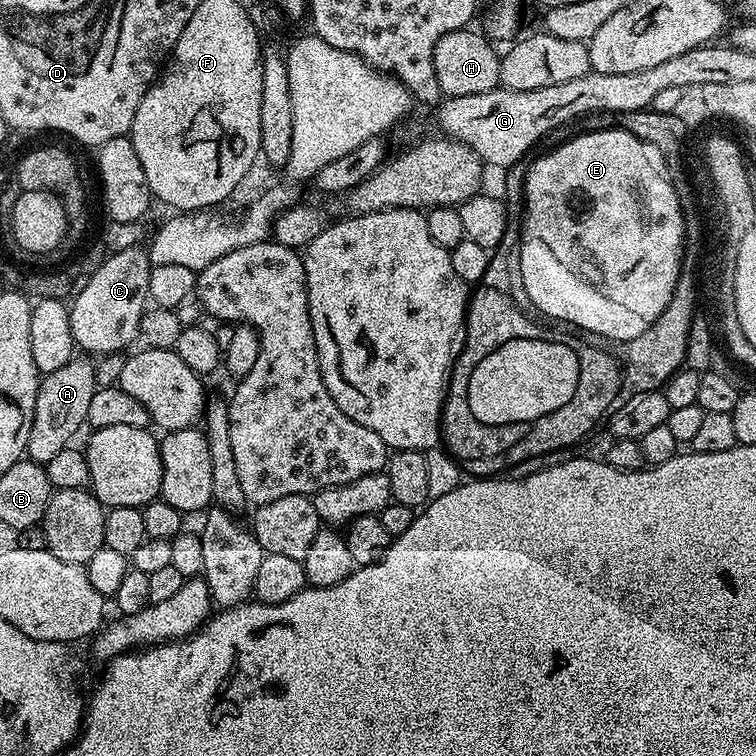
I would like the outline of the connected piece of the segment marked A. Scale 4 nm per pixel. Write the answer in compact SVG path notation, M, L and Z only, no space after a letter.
M69 366L47 373L41 379L40 393L36 395L36 405L32 411L32 429L28 435L27 459L35 464L48 465L50 458L58 450L73 443L72 435L84 424L88 411L92 408L92 395L96 392L96 372L92 368Z

